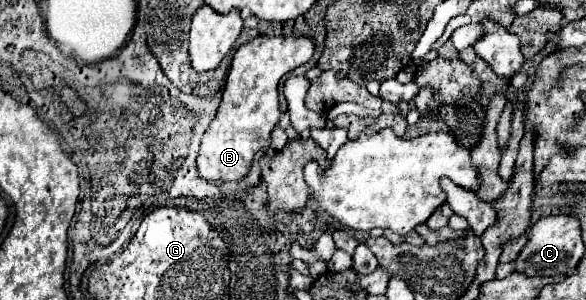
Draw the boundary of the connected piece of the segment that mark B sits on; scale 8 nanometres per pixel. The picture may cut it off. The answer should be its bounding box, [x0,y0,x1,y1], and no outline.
[198,36,314,182]

